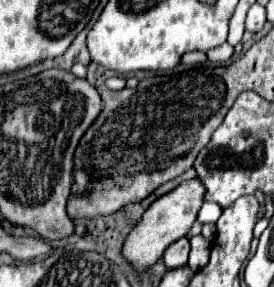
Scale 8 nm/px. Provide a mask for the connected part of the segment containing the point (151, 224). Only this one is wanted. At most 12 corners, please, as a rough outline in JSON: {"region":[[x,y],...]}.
{"region":[[197,177],[153,201],[125,239],[137,271],[151,267],[197,219]]}

